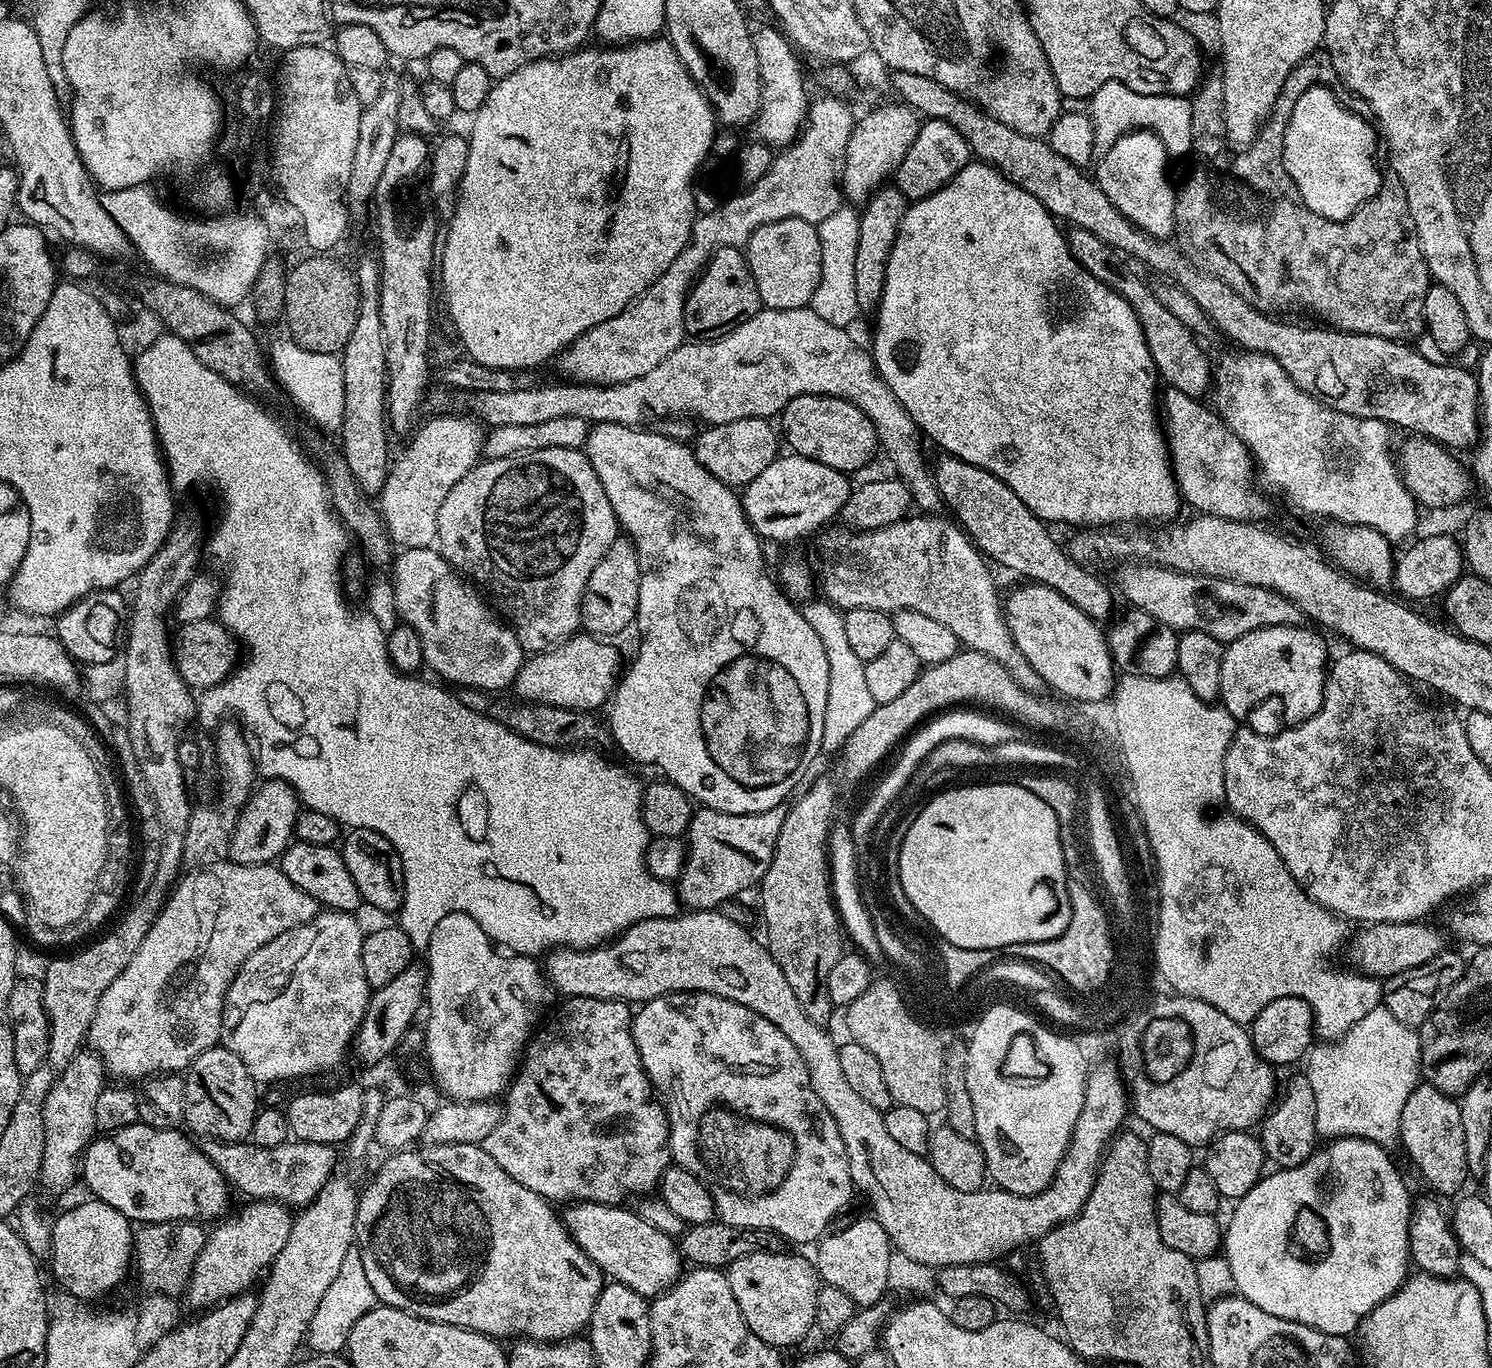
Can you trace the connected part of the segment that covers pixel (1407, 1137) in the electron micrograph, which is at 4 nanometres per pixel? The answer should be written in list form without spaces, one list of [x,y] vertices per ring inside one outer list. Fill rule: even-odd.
[[[1421,1082],[1402,1106],[1399,1143],[1404,1143],[1410,1159],[1416,1163],[1420,1176],[1437,1197],[1455,1197],[1470,1180],[1466,1160],[1466,1133],[1462,1130],[1462,1110],[1459,1099],[1442,1094],[1434,1085]]]

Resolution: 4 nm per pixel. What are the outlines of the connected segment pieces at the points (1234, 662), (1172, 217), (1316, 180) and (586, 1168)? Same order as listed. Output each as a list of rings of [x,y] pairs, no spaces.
[[[1299,624],[1259,628],[1226,645],[1222,658],[1219,703],[1238,722],[1263,700],[1277,696],[1284,707],[1284,724],[1309,720],[1324,701],[1324,681],[1330,664],[1328,648],[1319,631]]]
[[[1151,130],[1128,132],[1099,159],[1094,179],[1114,207],[1148,236],[1171,237],[1176,231],[1176,188],[1168,181],[1170,157],[1156,133]]]
[[[1316,85],[1299,96],[1291,117],[1285,124],[1281,169],[1290,174],[1308,209],[1332,221],[1348,220],[1365,201],[1372,200],[1380,190],[1382,176],[1381,173],[1378,174],[1374,158],[1376,140],[1378,144],[1378,134],[1373,125],[1358,118],[1352,111],[1346,110],[1337,93],[1330,91],[1324,85]]]
[[[569,996],[563,1003],[564,1005],[557,1010],[556,1017],[552,1021],[549,1019],[528,1041],[528,1047],[524,1050],[518,1071],[506,1092],[508,1104],[506,1103],[504,1108],[504,1118],[494,1130],[494,1134],[484,1139],[482,1147],[486,1150],[486,1154],[490,1154],[490,1158],[494,1158],[494,1162],[498,1162],[498,1166],[502,1166],[502,1170],[506,1170],[506,1174],[510,1174],[510,1178],[514,1178],[514,1182],[522,1182],[522,1186],[526,1186],[526,1190],[534,1190],[549,1202],[568,1200],[564,1202],[587,1202],[616,1206],[623,1201],[620,1200],[623,1196],[636,1198],[641,1194],[651,1193],[648,1191],[651,1188],[653,1191],[659,1185],[664,1171],[669,1168],[672,1150],[668,1143],[668,1113],[665,1105],[658,1099],[658,1093],[652,1087],[650,1078],[642,1066],[638,1046],[634,1046],[634,1038],[632,1037],[633,1009],[622,1000],[582,998],[581,996]]]

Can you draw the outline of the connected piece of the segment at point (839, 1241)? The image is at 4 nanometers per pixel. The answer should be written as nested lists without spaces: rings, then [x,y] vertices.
[[[874,1218],[856,1220],[845,1226],[841,1232],[829,1231],[815,1245],[814,1267],[824,1284],[838,1286],[860,1308],[881,1303],[884,1292],[889,1291],[887,1279],[891,1256],[894,1253],[886,1230]]]

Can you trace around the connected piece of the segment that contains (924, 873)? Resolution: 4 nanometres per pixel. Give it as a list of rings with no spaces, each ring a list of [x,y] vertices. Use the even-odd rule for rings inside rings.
[[[985,782],[969,788],[950,788],[935,793],[928,805],[920,808],[920,813],[914,819],[914,824],[906,832],[902,842],[899,860],[900,878],[902,889],[906,898],[918,910],[922,918],[932,927],[936,935],[948,940],[953,949],[959,950],[962,946],[982,946],[984,944],[1018,942],[1019,939],[1029,942],[1046,942],[1050,938],[1058,938],[1066,926],[1070,926],[1070,894],[1068,882],[1070,871],[1064,865],[1062,846],[1058,834],[1058,818],[1054,818],[1054,810],[1046,806],[1043,795],[1039,791],[1031,792],[1020,784],[991,784]]]

